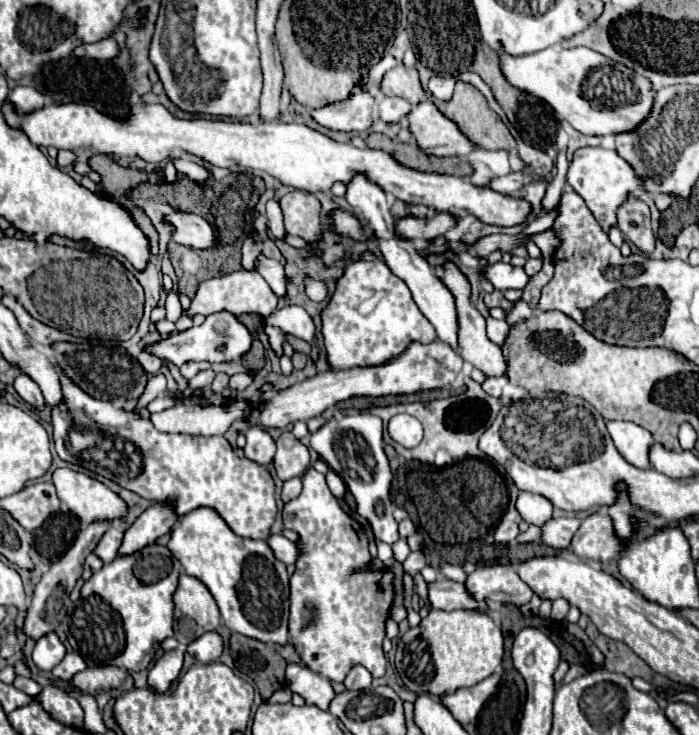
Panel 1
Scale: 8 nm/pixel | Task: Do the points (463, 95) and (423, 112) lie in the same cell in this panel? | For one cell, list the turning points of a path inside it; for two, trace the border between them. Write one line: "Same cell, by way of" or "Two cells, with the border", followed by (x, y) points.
Two cells, with the border (428, 99), (436, 105), (444, 117), (457, 123), (460, 131), (475, 145), (475, 148)

